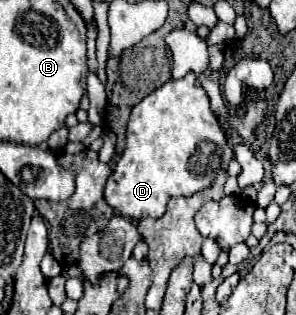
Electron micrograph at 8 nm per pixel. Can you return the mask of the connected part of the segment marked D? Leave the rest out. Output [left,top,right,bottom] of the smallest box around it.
[104,72,234,220]

